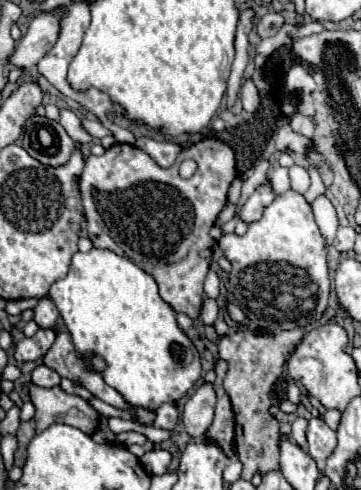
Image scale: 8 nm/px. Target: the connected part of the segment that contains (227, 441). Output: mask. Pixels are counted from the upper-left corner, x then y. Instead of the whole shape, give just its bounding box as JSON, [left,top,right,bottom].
[205,361,233,455]

